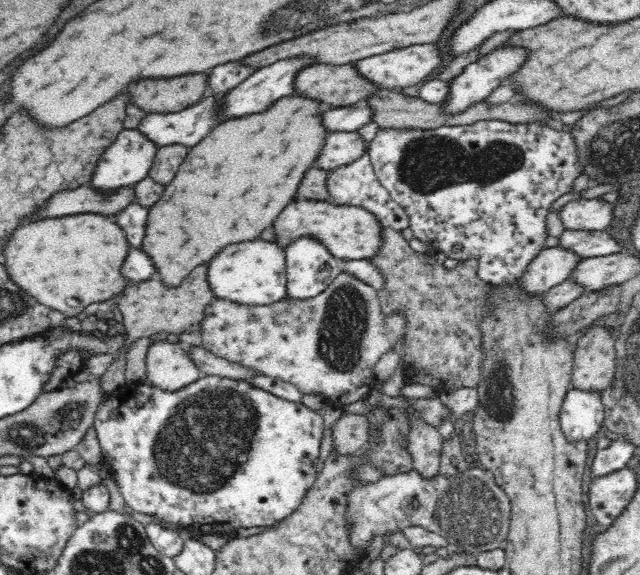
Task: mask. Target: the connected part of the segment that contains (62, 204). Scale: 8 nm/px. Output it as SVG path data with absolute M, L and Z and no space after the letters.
M84 184L76 189L54 194L49 202L36 212L36 217L32 221L44 219L44 217L64 217L80 213L110 216L132 202L134 202L132 186L119 189L113 194L100 194L92 186Z

